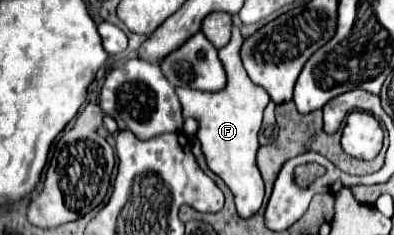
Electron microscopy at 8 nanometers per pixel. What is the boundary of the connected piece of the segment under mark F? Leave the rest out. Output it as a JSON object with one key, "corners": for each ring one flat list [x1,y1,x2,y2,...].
{"corners":[[234,17,232,37,228,45,218,49,218,57,222,61,224,71,232,71,226,75,226,87,216,93,192,91,188,87,176,87,176,95,182,105,182,115,198,121,196,137,200,141,202,153,206,157,206,165,214,171,232,191,238,215,252,217,262,201,264,201,264,181,256,167,256,151,258,151,258,131,262,123,262,111,268,105,268,93,262,87,250,83,248,73,240,61,240,43,242,35,238,29,238,19]]}

